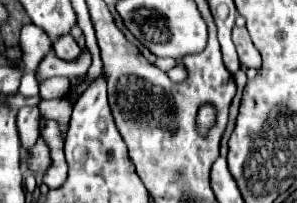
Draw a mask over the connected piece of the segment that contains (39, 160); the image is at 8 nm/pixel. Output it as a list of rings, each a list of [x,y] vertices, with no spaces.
[[[43,138],[37,140],[37,144],[31,148],[31,158],[23,158],[23,162],[33,172],[45,172],[49,166],[49,148]]]

